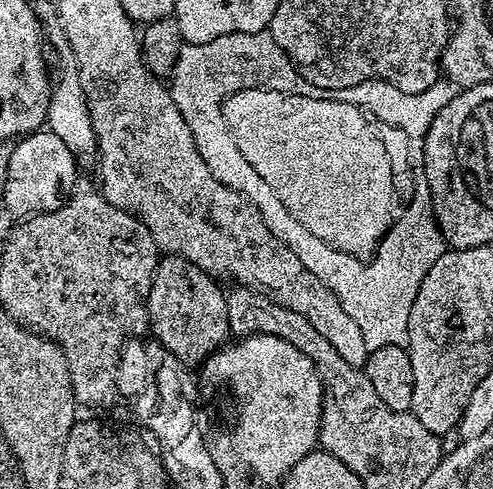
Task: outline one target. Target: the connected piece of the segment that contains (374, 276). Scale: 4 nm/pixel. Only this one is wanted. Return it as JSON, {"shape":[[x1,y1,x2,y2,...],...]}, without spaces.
{"shape":[[270,30,257,33,229,33,208,43,188,46,179,60,173,82,179,86,179,92,176,90,173,95,175,104,190,125,197,149,205,165,209,165,213,177,226,187,241,192,261,213,273,237,277,237,277,241,293,249,301,265,305,265,305,269,309,269,313,277,321,280,337,296,345,313,349,313,357,329,361,329,361,337,367,348,376,351,385,345,406,344,407,322,413,319,413,315,406,311,407,277,406,274,403,275,398,261,406,261,409,245,399,242,393,246,384,246,378,252,379,267,371,267,368,273,351,259,344,259,343,255,335,255,334,252,328,251,323,243,312,239,312,234,304,230,301,221,297,221,297,217,293,217,289,209,285,209,281,197,277,197,277,193,273,193,273,189,265,185,257,169,248,167,245,157,233,141,227,122,223,120,223,103,239,91,262,89,280,91,282,95,299,95,303,92,306,80,295,68,291,58,279,48,277,41,273,41]]}

